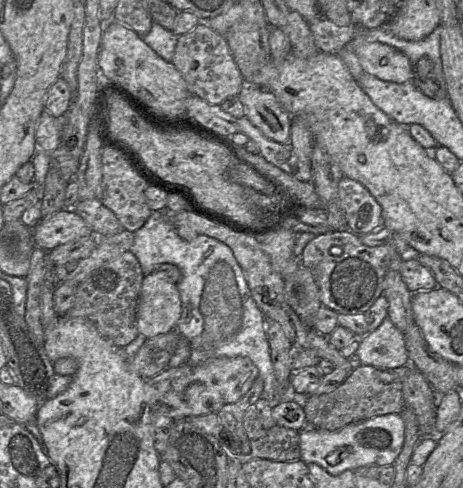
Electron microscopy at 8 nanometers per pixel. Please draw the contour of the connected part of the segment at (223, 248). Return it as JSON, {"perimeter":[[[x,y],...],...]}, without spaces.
{"perimeter":[[[154,211],[145,224],[134,232],[134,243],[130,251],[137,257],[145,275],[155,271],[163,263],[174,264],[180,269],[182,276],[176,285],[180,293],[182,313],[175,330],[190,346],[188,364],[198,366],[220,357],[247,357],[258,368],[259,378],[263,381],[261,398],[268,400],[272,408],[281,402],[296,402],[303,406],[303,398],[306,397],[298,394],[292,385],[285,389],[278,385],[266,333],[266,318],[253,299],[245,274],[228,245],[206,235],[185,241],[168,219],[166,211]]]}

